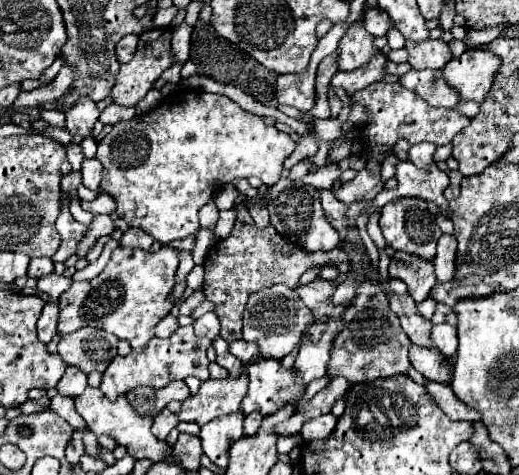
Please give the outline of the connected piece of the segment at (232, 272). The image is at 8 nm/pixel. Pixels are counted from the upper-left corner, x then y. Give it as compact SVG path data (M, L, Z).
M237 205L237 221L233 225L233 231L227 239L217 241L205 259L205 283L203 293L205 297L215 303L215 313L221 321L221 337L227 343L233 343L241 339L241 319L243 309L247 305L247 299L251 293L261 291L269 285L285 283L289 287L297 287L299 277L315 265L323 265L327 261L335 261L339 271L345 273L349 269L347 255L341 251L341 247L335 247L333 251L315 251L305 253L301 247L287 243L271 225L267 229L255 227L249 209L243 205Z

